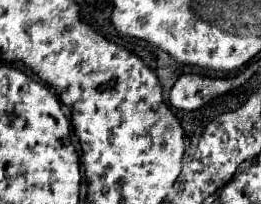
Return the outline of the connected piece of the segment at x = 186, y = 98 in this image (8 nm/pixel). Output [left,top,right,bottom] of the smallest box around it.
[169,72,231,110]

